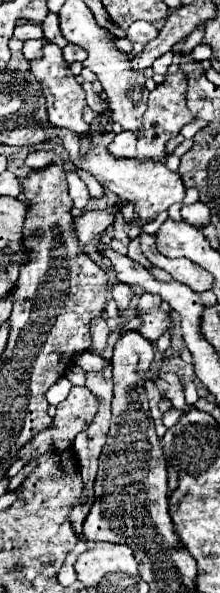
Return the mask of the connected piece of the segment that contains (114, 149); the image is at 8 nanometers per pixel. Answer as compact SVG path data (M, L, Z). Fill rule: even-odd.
M176 71L172 75L166 75L164 83L160 83L150 93L148 109L146 109L146 115L144 115L144 125L142 125L140 135L136 137L134 133L118 133L114 137L114 141L110 143L110 147L108 147L108 153L114 155L116 159L130 159L130 157L134 157L134 159L142 159L142 157L146 157L146 159L160 159L160 157L164 157L166 155L164 153L166 141L170 137L178 135L178 131L184 125L194 121L194 117L190 115L190 111L186 107L184 93L186 93L186 77L180 71Z

